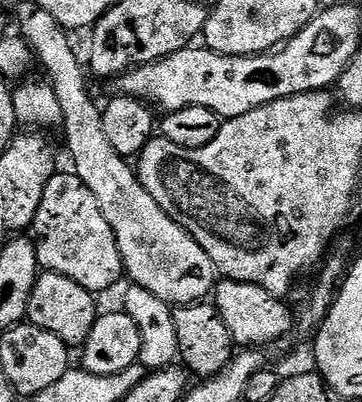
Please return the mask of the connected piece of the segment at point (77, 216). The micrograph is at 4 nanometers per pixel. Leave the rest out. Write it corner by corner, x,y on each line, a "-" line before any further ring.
72,171
55,172
44,187
44,199
34,216
32,240
36,247
39,266
43,270
68,275
88,292
101,295
118,280
123,280
124,270
120,247
116,243
114,229
104,219
96,195

